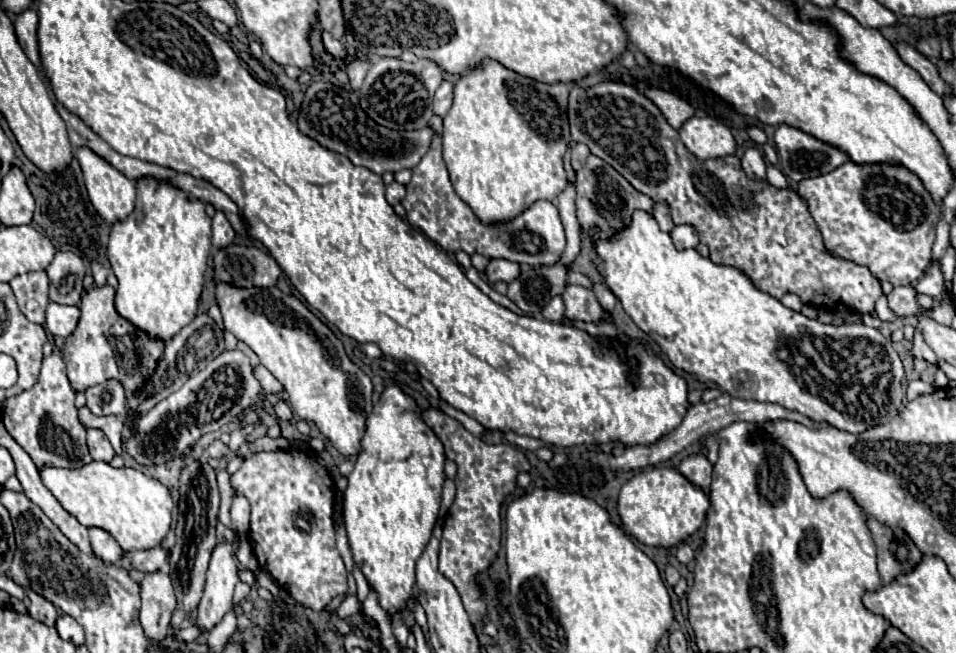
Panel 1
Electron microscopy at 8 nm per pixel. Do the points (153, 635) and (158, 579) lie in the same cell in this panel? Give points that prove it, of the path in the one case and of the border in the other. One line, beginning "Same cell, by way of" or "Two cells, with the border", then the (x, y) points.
Same cell, by way of (159, 634), (164, 618)

